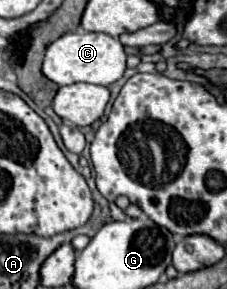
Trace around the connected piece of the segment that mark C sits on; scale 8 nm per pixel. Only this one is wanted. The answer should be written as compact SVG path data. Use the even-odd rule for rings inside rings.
M88 31L66 33L60 39L56 39L46 49L42 65L42 73L56 85L72 85L80 81L94 85L110 85L124 75L124 69L126 69L124 45L106 33L88 33Z

